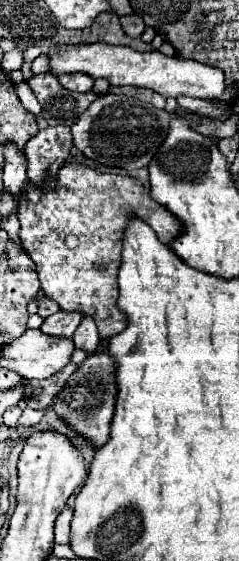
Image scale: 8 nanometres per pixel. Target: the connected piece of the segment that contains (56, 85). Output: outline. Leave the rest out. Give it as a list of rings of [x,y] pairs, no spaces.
[[[34,74],[26,84],[42,106],[42,116],[50,126],[72,126],[72,122],[90,106],[92,92],[76,94],[64,90],[58,78],[52,74]]]

